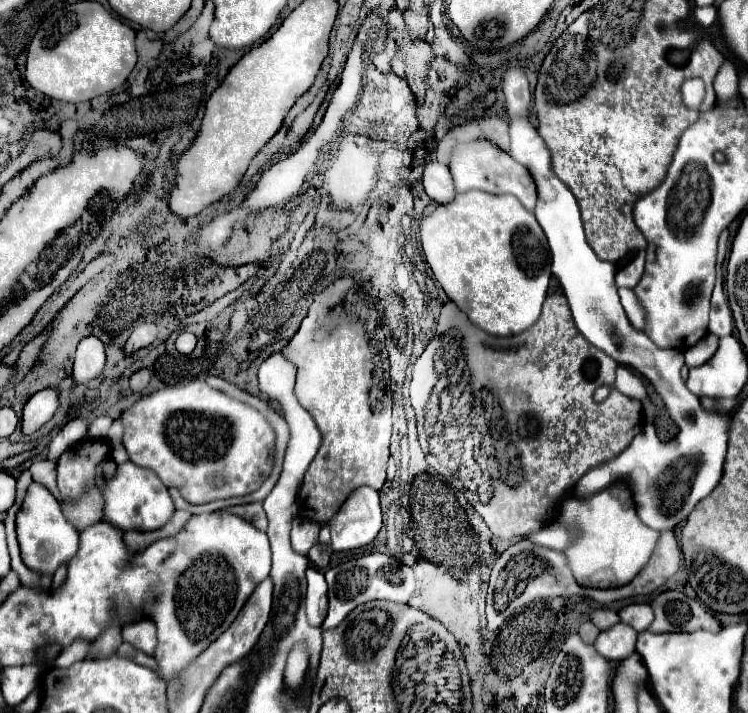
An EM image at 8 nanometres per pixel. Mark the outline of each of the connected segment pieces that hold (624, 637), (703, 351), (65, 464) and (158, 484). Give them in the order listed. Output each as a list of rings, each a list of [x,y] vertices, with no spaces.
[[[616,623],[606,631],[600,631],[600,635],[594,641],[594,649],[606,657],[608,661],[622,661],[624,657],[634,653],[638,633],[624,623]]]
[[[712,333],[702,337],[694,347],[690,347],[686,351],[686,365],[698,367],[698,365],[704,365],[706,361],[710,361],[712,355],[716,353],[716,349],[718,349],[718,341],[720,341],[720,337],[712,335]]]
[[[84,441],[74,445],[64,457],[58,461],[58,487],[62,497],[76,499],[80,497],[88,485],[94,483],[94,469],[110,455],[110,447],[106,441]]]
[[[132,461],[120,463],[116,473],[106,481],[102,489],[102,515],[108,523],[122,531],[154,531],[168,523],[168,519],[174,513],[174,503],[168,493],[168,487],[160,481],[160,477],[146,467],[138,467]]]

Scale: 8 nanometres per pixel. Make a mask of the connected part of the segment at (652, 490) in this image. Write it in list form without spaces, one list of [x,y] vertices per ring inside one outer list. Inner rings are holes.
[[[552,265],[554,277],[560,281],[562,291],[568,299],[572,319],[578,331],[606,355],[610,355],[620,365],[628,365],[640,375],[644,375],[658,395],[664,399],[670,419],[678,425],[678,435],[668,443],[632,443],[614,459],[590,469],[576,485],[574,495],[588,497],[594,491],[608,487],[612,481],[628,479],[634,493],[640,519],[656,529],[674,529],[684,521],[698,501],[708,497],[722,477],[722,463],[726,457],[728,431],[732,425],[730,415],[716,411],[706,411],[698,397],[684,387],[682,377],[678,377],[678,367],[684,365],[684,355],[678,349],[656,347],[646,333],[634,329],[620,305],[618,287],[614,283],[616,265]]]

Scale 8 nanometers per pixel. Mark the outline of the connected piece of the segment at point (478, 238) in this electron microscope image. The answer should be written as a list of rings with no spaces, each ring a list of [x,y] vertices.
[[[484,191],[458,193],[454,201],[446,205],[438,205],[434,213],[422,219],[420,243],[426,263],[430,265],[444,293],[466,315],[470,309],[470,321],[482,331],[496,337],[518,335],[528,327],[532,327],[540,317],[550,275],[552,275],[550,249],[534,213],[524,209],[524,205],[514,195],[492,195]]]

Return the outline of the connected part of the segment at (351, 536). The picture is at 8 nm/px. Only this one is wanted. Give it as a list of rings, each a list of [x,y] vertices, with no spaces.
[[[358,487],[330,519],[332,549],[352,551],[372,543],[382,527],[382,513],[378,491],[372,487]]]

